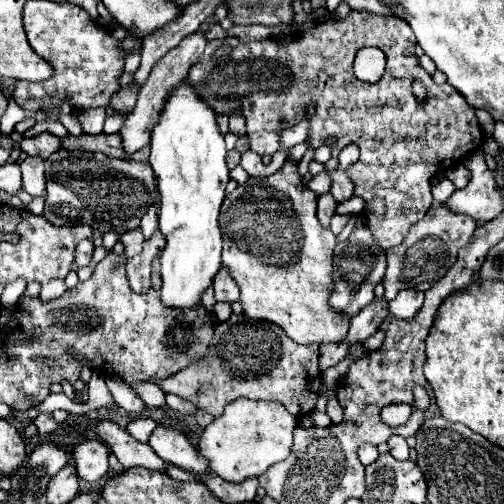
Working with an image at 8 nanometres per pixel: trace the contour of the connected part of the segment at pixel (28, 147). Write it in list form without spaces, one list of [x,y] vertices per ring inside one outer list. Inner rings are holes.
[[[41,132],[37,136],[29,136],[21,142],[21,150],[25,150],[31,156],[41,156],[43,160],[47,160],[53,152],[59,152],[61,146],[61,138],[57,138],[51,132]]]

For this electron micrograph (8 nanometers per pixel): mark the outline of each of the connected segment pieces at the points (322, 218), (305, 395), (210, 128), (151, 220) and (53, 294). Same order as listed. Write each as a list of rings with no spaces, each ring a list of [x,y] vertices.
[[[331,194],[319,196],[319,202],[317,202],[317,218],[319,218],[319,222],[325,228],[329,226],[329,220],[331,220],[331,216],[335,212],[335,206],[337,206],[337,202],[335,202],[335,198]]]
[[[231,314],[229,320],[215,326],[211,348],[199,364],[189,364],[181,372],[159,380],[157,384],[163,392],[177,394],[213,416],[219,416],[229,402],[241,396],[281,402],[293,416],[305,416],[315,410],[321,386],[319,378],[319,346],[297,344],[283,332],[283,328],[267,324],[265,320]]]
[[[181,82],[169,94],[151,134],[149,164],[161,194],[159,230],[167,238],[161,252],[161,302],[183,312],[201,306],[203,292],[213,284],[221,268],[223,240],[217,218],[229,182],[229,168],[225,164],[227,148],[215,118],[217,114],[199,100],[197,92],[187,82]]]
[[[149,208],[145,216],[141,218],[141,232],[145,238],[151,238],[151,234],[157,230],[157,208]]]
[[[51,278],[49,282],[45,282],[41,286],[41,294],[39,296],[43,296],[43,300],[51,300],[51,298],[59,298],[65,290],[67,290],[67,286],[65,286],[63,278]]]

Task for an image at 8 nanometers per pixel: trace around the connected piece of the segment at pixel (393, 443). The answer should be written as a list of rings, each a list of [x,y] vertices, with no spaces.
[[[391,436],[387,444],[389,444],[389,452],[391,452],[393,458],[397,458],[397,460],[407,460],[409,458],[409,446],[407,446],[405,438]]]

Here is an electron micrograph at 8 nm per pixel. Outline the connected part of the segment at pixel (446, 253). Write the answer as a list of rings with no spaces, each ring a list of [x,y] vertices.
[[[445,204],[431,206],[423,220],[409,230],[407,238],[397,248],[387,250],[387,272],[383,278],[385,298],[393,300],[403,288],[419,288],[421,292],[429,290],[445,276],[451,264],[455,264],[459,248],[469,242],[473,232],[475,220],[471,220],[471,216],[455,214]]]

